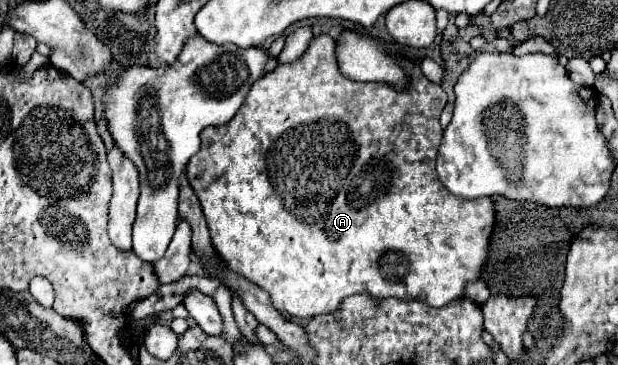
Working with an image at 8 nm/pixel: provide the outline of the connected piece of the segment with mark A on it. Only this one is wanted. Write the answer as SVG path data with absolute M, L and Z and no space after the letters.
M330 35L314 37L306 53L288 65L276 67L276 71L266 73L260 77L252 89L248 91L242 107L236 111L236 115L218 127L206 127L202 137L200 151L192 157L190 163L190 187L200 199L202 213L206 217L212 245L216 247L216 253L224 259L224 263L234 271L236 275L244 275L250 283L264 289L274 307L278 311L286 311L292 317L298 319L312 319L318 315L328 315L338 311L340 303L346 297L368 293L372 299L390 299L396 297L400 301L422 301L432 307L444 307L456 299L462 299L466 295L466 285L482 279L482 267L488 257L488 245L492 227L496 223L496 209L492 199L456 199L456 195L450 195L444 185L438 181L434 163L436 163L436 151L442 139L442 127L440 127L440 113L446 105L446 93L438 83L432 83L424 77L418 65L410 63L408 59L400 59L400 69L406 73L406 87L404 91L394 89L388 83L360 83L352 81L342 75L336 59L336 41Z

